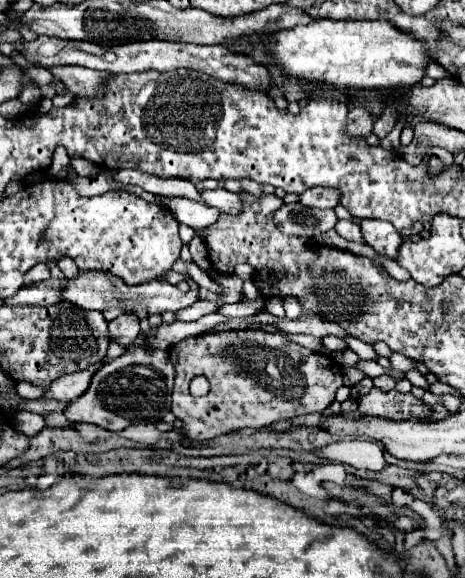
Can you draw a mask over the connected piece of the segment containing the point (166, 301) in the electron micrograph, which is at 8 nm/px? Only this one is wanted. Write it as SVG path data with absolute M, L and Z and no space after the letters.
M78 273L78 279L66 281L68 287L62 291L64 299L82 307L82 309L98 309L102 311L106 321L116 319L122 313L136 313L140 319L152 315L152 313L164 313L164 311L180 311L184 307L190 307L194 301L198 301L198 291L182 293L176 285L170 285L166 279L152 279L148 283L138 285L126 285L120 281L120 277L114 277L112 273Z

